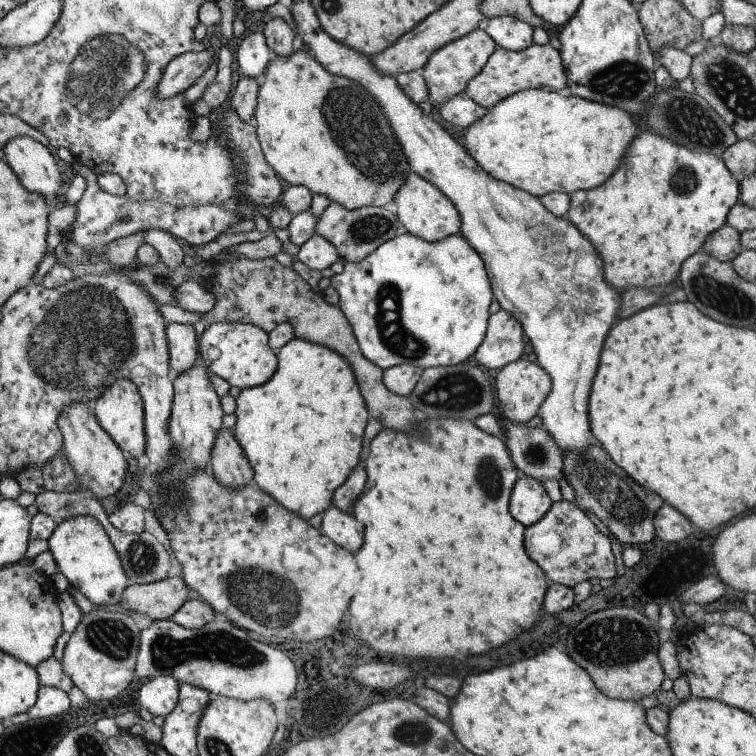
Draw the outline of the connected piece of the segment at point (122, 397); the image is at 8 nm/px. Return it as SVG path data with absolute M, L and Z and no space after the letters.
M122 377L114 381L102 394L93 402L93 409L100 426L108 431L115 442L122 450L130 452L132 456L139 457L146 454L146 430L143 410L143 397L139 393L139 387L130 379Z

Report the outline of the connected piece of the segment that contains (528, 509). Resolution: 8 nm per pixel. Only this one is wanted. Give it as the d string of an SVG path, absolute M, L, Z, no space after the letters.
M520 475L512 489L510 514L525 527L538 522L553 505L542 482Z

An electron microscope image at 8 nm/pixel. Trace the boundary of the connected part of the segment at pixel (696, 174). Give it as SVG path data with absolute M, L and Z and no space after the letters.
M643 128L616 174L600 188L572 194L572 204L565 217L602 256L604 280L610 286L622 290L626 286L654 288L674 282L686 258L702 250L705 240L727 224L728 213L739 202L739 194L739 178L728 170L721 158L676 146L675 142Z

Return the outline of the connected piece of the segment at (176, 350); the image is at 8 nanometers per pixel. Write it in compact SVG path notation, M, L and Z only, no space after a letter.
M172 322L167 335L171 344L171 365L176 374L199 362L199 339L192 325Z

